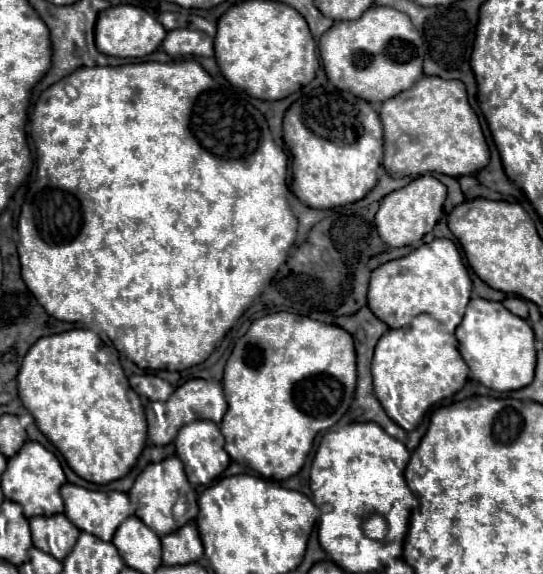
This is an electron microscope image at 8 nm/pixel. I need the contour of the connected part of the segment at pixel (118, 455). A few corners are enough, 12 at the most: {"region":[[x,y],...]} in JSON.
{"region":[[39,338],[19,398],[75,474],[123,478],[147,438],[116,353]]}

